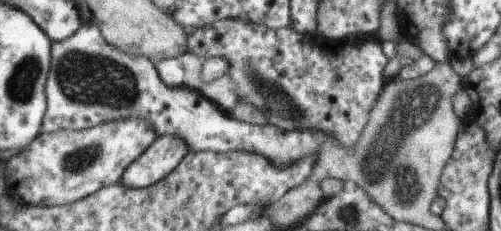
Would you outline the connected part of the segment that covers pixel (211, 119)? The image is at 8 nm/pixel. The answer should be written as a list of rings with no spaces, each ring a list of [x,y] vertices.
[[[86,23],[67,40],[53,44],[54,68],[49,74],[47,95],[49,96],[48,113],[44,120],[44,133],[57,130],[86,130],[115,120],[147,120],[153,124],[155,134],[160,136],[179,136],[187,142],[189,153],[197,152],[230,152],[231,150],[247,150],[253,154],[261,154],[269,158],[275,166],[287,168],[299,162],[305,156],[318,154],[319,148],[331,139],[323,130],[281,130],[279,126],[247,124],[231,118],[228,113],[198,91],[186,88],[167,86],[157,71],[157,66],[149,56],[143,54],[127,54],[115,46],[111,46],[99,26],[88,26]]]

